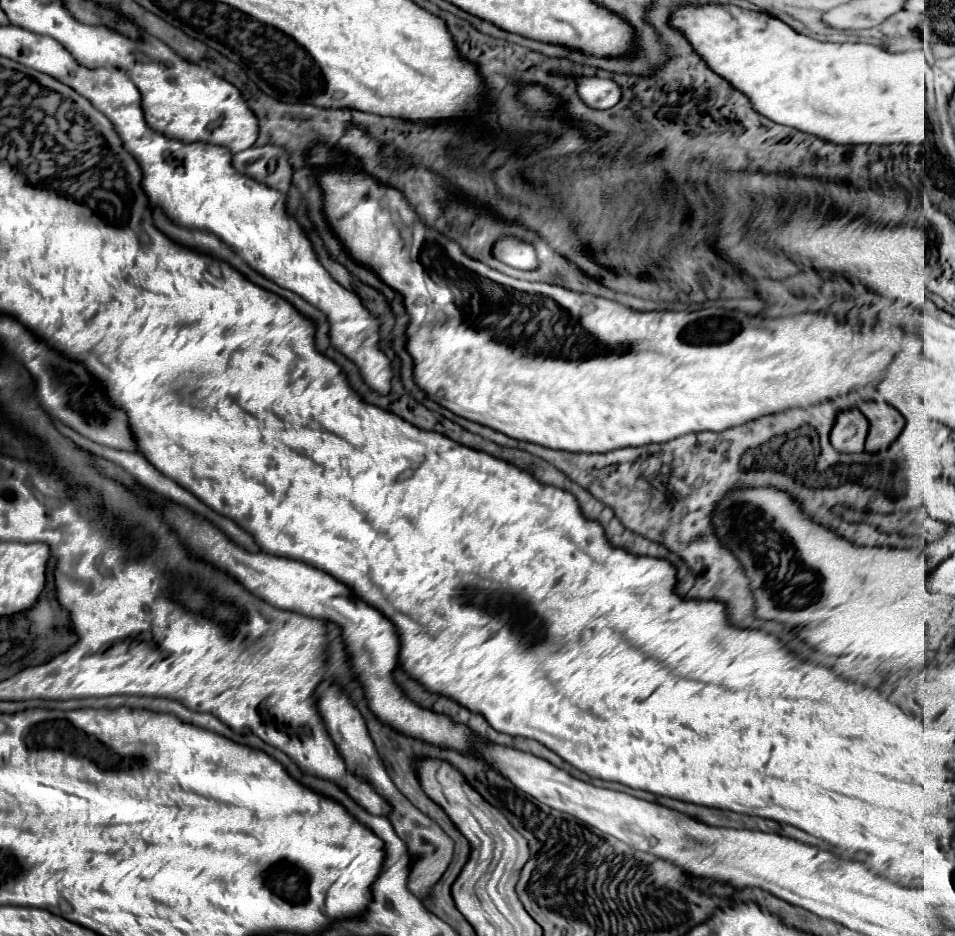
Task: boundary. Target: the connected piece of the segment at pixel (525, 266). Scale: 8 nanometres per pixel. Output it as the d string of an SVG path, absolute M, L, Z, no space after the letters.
M514 237L500 239L494 245L494 255L504 261L510 267L516 267L520 271L534 271L538 269L538 259L534 255L534 249Z

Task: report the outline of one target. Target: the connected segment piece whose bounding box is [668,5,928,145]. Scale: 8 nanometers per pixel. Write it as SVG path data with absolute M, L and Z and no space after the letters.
M680 5L672 11L672 19L668 19L668 21L672 23L672 27L676 27L676 31L684 31L684 37L688 39L688 43L692 43L692 47L696 47L696 53L700 53L700 57L708 63L708 67L712 67L712 71L716 71L716 75L720 75L722 79L726 77L730 83L734 83L736 89L750 99L750 103L754 105L754 109L758 113L762 113L764 117L768 117L780 125L788 125L788 127L794 127L798 131L812 133L824 141L832 141L838 145L858 145L858 143L892 145L892 143L922 143L924 141L924 107L926 107L924 81L926 81L926 69L928 69L928 61L926 61L924 51L890 53L882 47L868 45L868 43L818 41L810 35L798 33L788 23L784 23L768 13L758 13L758 11L742 9L736 5Z

